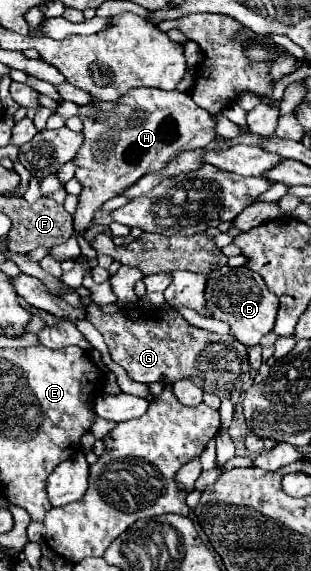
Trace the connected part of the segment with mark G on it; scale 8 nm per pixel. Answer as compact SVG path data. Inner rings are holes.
M96 303L86 305L86 317L88 321L104 335L104 341L108 345L110 357L114 363L126 369L128 377L138 383L174 383L178 379L192 379L202 391L214 393L220 399L230 397L234 389L246 389L250 383L250 363L248 363L248 351L246 347L234 339L232 335L216 335L210 331L204 331L200 327L190 325L174 307L146 307L136 305L128 307L128 311L114 311L106 313Z

